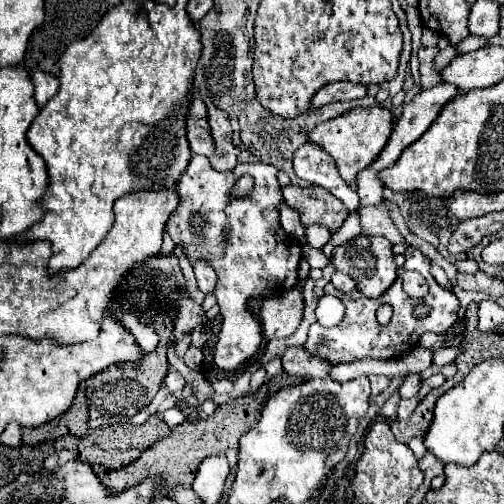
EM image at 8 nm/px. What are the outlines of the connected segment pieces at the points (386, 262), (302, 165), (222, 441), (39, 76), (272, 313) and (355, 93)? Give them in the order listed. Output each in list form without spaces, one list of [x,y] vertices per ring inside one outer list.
[[[357,236],[351,238],[347,244],[337,246],[331,254],[331,262],[335,264],[335,270],[343,272],[349,270],[351,276],[357,282],[357,290],[363,292],[365,296],[381,296],[397,276],[397,266],[393,262],[393,252],[391,252],[391,242],[383,236]]]
[[[305,142],[293,158],[293,168],[299,178],[327,188],[331,194],[335,194],[347,208],[353,212],[359,206],[359,196],[349,184],[339,176],[335,160],[325,152],[321,146],[313,142]]]
[[[283,372],[281,376],[277,376],[277,380],[273,378],[267,384],[263,384],[255,394],[245,394],[245,396],[239,396],[239,398],[235,398],[231,402],[218,405],[213,416],[185,420],[183,424],[175,426],[167,438],[157,440],[151,448],[147,448],[131,464],[119,468],[119,470],[97,466],[95,468],[97,476],[101,476],[101,480],[113,492],[121,492],[123,488],[135,486],[145,476],[163,476],[167,480],[167,484],[187,484],[187,486],[191,486],[191,480],[195,480],[195,468],[199,468],[199,460],[203,460],[203,456],[224,454],[227,448],[237,448],[239,446],[239,438],[257,424],[261,409],[263,404],[267,402],[267,398],[271,394],[275,394],[277,390],[281,390],[285,386],[291,386],[291,384],[293,384],[293,376]]]
[[[33,72],[33,84],[35,84],[35,100],[39,108],[43,108],[49,98],[53,98],[59,90],[59,78],[49,72]]]
[[[293,286],[279,298],[267,298],[261,306],[263,334],[271,338],[291,336],[303,320],[303,294],[299,286]]]
[[[335,82],[323,86],[313,100],[313,108],[331,104],[331,102],[341,102],[341,100],[353,100],[353,98],[363,98],[367,94],[367,86],[363,84],[353,84],[353,82]]]

